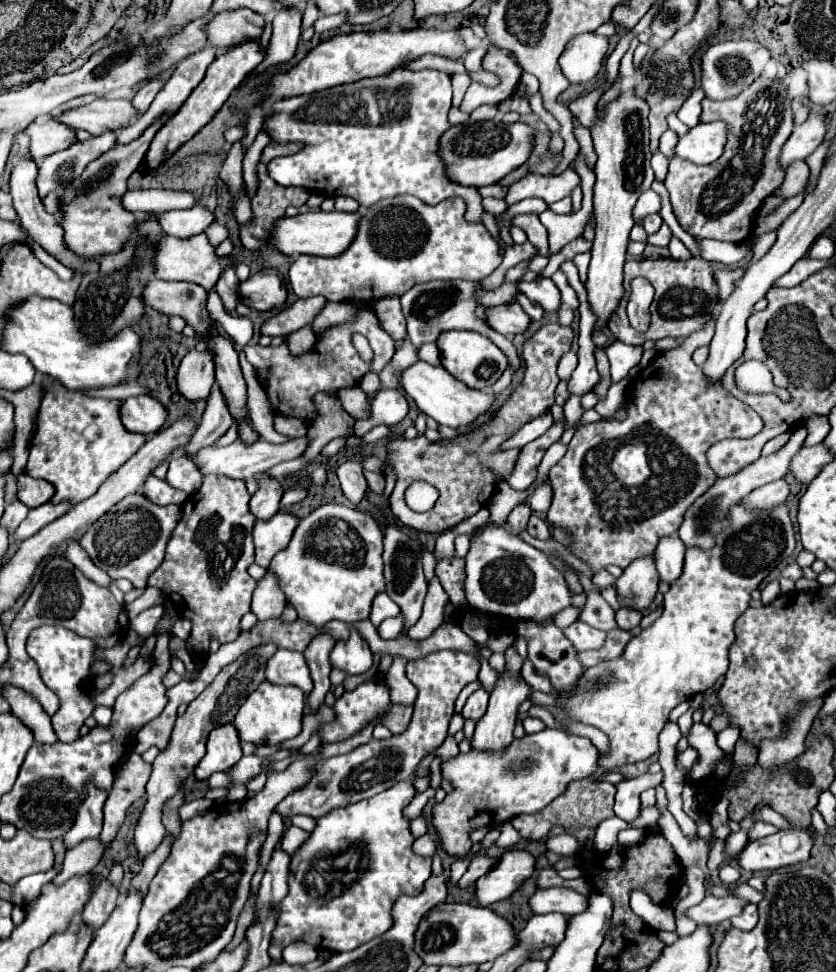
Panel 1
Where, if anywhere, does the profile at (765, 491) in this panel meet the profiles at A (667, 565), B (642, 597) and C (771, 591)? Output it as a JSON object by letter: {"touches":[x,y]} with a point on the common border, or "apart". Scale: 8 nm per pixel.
{"A":"apart","B":"apart","C":"apart"}

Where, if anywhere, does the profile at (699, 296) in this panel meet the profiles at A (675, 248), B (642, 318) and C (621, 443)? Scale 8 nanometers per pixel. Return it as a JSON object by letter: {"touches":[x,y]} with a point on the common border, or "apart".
{"A":{"touches":[681,259]},"B":{"touches":[649,305]},"C":{"touches":[694,332]}}

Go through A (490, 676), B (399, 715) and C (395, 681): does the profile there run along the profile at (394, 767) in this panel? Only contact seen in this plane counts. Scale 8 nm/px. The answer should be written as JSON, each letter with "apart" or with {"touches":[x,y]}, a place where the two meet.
{"A":{"touches":[479,667]},"B":{"touches":[408,724]},"C":{"touches":[412,683]}}

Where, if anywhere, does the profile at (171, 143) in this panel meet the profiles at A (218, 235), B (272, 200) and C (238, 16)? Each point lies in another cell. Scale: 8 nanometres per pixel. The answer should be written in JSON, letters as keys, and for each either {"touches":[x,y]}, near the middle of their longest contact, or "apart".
{"A":"apart","B":"apart","C":{"touches":[239,44]}}

